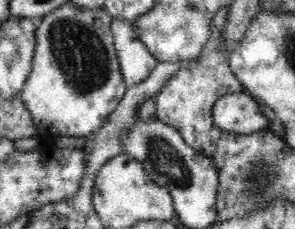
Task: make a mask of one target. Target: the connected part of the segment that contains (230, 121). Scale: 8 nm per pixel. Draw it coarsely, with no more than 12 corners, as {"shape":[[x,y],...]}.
{"shape":[[245,92],[225,94],[214,126],[236,134],[268,129],[270,120]]}

